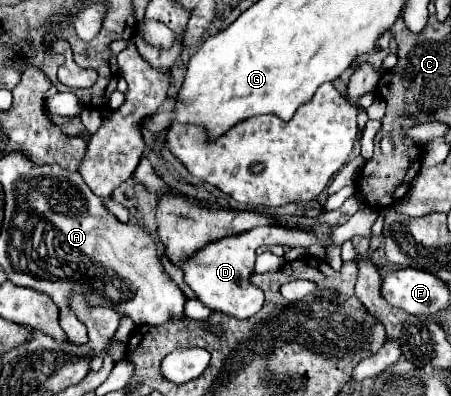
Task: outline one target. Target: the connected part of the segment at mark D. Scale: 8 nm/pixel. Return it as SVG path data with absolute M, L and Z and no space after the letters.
M360 209L348 219L348 223L336 227L334 233L328 235L328 237L318 237L312 231L288 229L288 227L282 227L282 225L270 225L270 227L250 229L250 231L246 231L242 235L236 235L236 237L218 239L212 245L200 249L194 257L190 257L184 263L184 267L182 267L184 281L194 289L198 299L204 305L208 305L210 309L232 315L236 319L248 319L256 311L260 311L262 305L264 305L264 291L260 291L258 287L254 287L250 283L250 277L254 273L256 249L258 247L263 245L281 245L287 248L307 248L310 245L320 245L320 247L338 245L340 247L344 241L348 241L348 237L354 237L354 235L362 235L366 239L372 239L372 225L374 225L376 217L378 217L376 209Z

